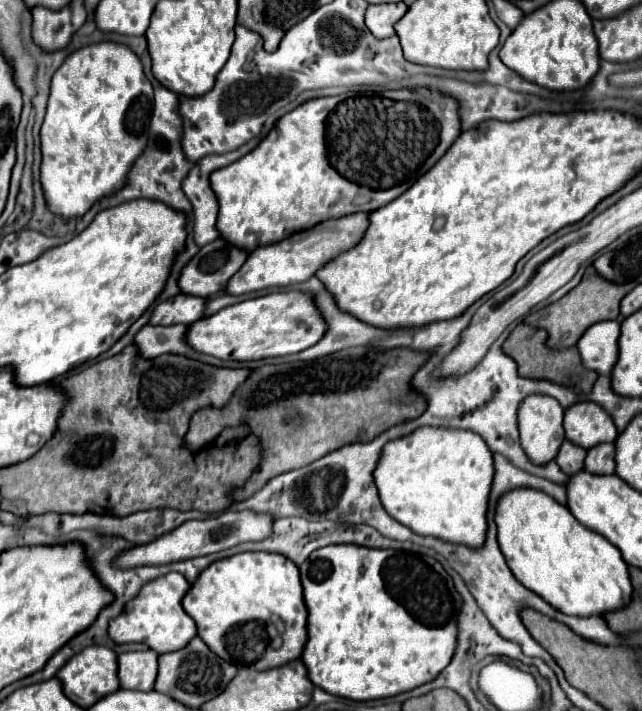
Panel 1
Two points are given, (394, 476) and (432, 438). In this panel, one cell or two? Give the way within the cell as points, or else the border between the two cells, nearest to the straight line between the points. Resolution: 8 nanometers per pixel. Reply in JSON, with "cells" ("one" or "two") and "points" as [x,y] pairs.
{"cells":"one","points":[[413,466]]}

